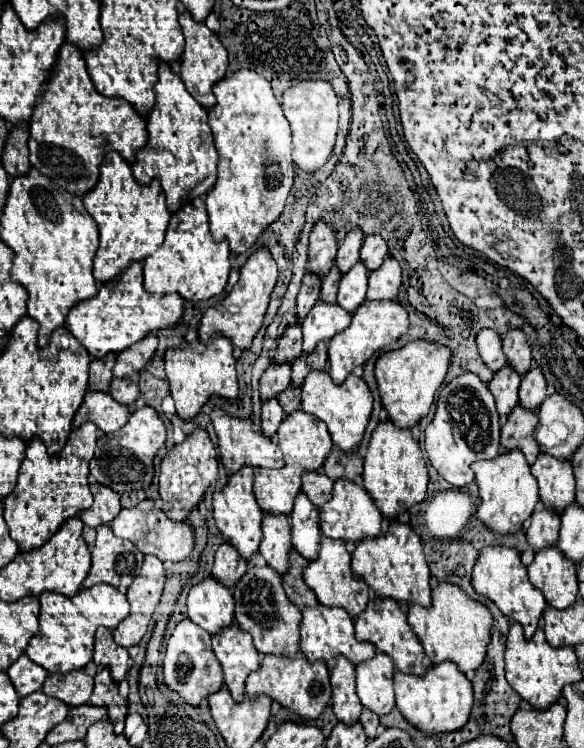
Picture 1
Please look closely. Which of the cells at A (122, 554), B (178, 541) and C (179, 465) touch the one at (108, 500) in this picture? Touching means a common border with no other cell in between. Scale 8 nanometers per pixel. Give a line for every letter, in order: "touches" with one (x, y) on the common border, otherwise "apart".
A: touches (95, 531)
B: touches (116, 515)
C: apart

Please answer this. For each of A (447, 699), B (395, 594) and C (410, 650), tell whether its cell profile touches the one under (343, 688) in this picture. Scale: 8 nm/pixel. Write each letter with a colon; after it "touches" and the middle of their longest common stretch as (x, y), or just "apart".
A: apart
B: apart
C: apart

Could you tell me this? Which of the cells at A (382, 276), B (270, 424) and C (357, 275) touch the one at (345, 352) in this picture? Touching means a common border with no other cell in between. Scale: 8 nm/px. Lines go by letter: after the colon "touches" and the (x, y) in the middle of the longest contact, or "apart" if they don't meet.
A: touches (380, 300)
B: apart
C: touches (358, 306)

